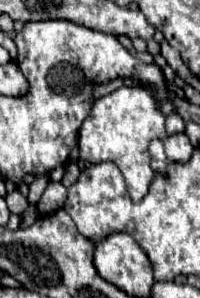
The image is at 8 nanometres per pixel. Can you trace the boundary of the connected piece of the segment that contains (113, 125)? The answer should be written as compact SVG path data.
M120 87L92 103L92 111L84 119L78 133L80 159L88 163L114 161L126 179L130 197L138 203L154 181L148 143L160 137L168 137L168 133L164 129L164 113L160 111L152 93L140 87Z

